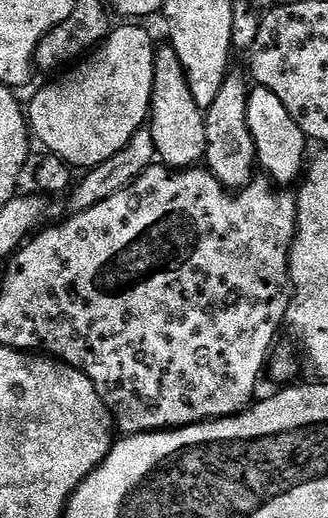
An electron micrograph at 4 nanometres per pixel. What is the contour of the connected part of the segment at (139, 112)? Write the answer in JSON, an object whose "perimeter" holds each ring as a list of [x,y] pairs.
{"perimeter":[[[120,25],[124,26],[117,30],[115,27],[95,51],[92,57],[96,58],[89,57],[61,73],[57,82],[42,87],[33,96],[32,103],[27,103],[26,106],[26,117],[35,141],[37,138],[48,154],[57,154],[73,168],[91,168],[110,160],[150,118],[157,47],[152,46],[151,36],[140,27],[143,25]]]}

